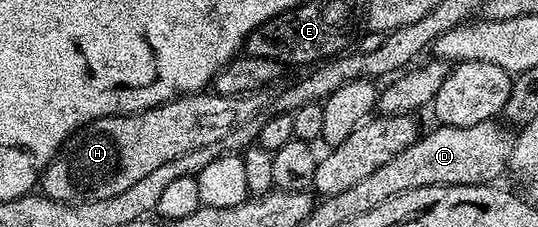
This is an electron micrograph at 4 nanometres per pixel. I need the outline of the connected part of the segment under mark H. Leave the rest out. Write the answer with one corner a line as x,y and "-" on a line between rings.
208,93
182,95
145,111
135,111
133,115
107,115
101,119
93,119
73,133
68,142
49,161
48,168
42,176
43,194
60,203
118,197
118,193
126,193
130,185
142,181
142,177
146,177
148,173
154,173
158,165
166,165
166,161
174,161
174,157
182,157
182,153
202,149
202,145
220,143
235,127
249,122
255,116
252,114
260,107
261,96
256,93
249,93
243,97
204,94

